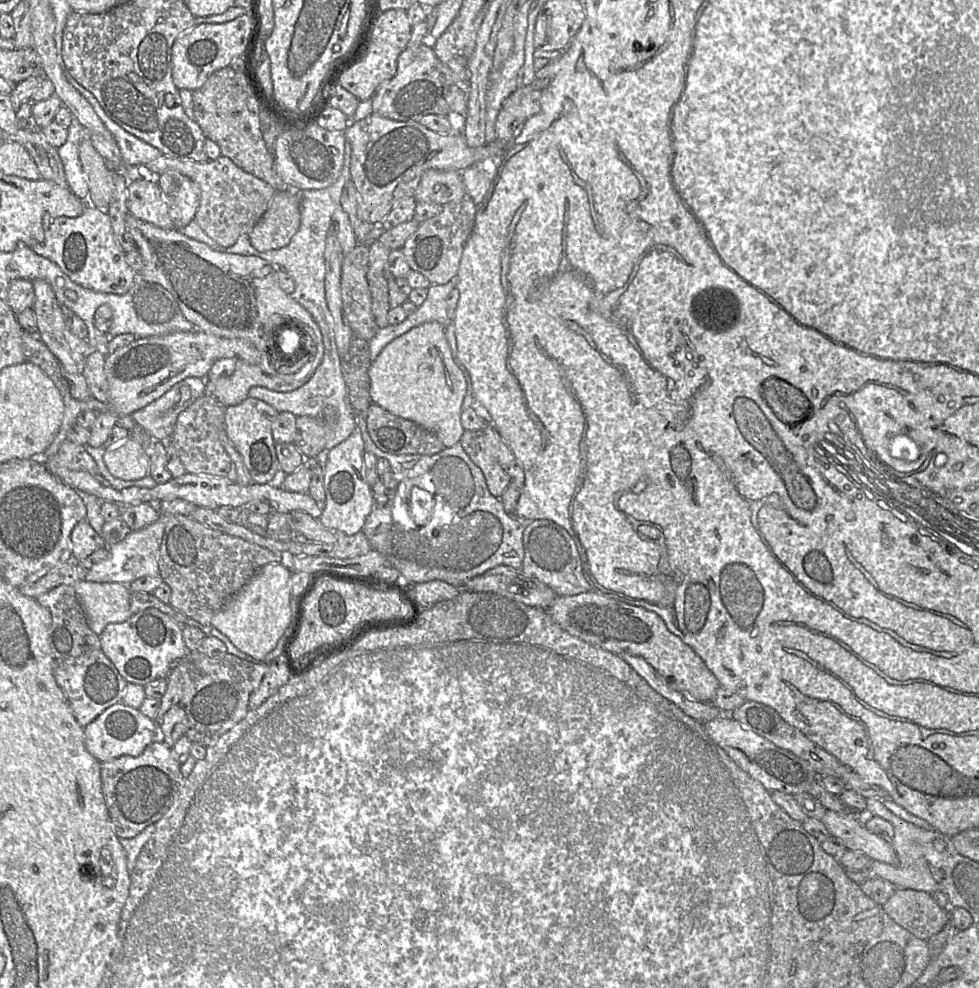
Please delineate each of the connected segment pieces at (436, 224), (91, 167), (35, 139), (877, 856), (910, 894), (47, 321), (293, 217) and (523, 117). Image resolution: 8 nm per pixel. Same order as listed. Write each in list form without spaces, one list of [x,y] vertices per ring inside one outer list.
[[[471,198],[450,202],[442,206],[441,212],[421,223],[401,248],[412,271],[424,275],[432,285],[443,285],[458,273],[464,246],[475,224],[477,205]]]
[[[90,138],[80,143],[79,157],[89,178],[88,201],[98,209],[108,209],[115,191],[114,171],[94,148]]]
[[[18,129],[14,133],[6,134],[6,140],[18,142],[25,147],[36,163],[42,179],[69,188],[58,151],[48,143],[41,131],[29,132]]]
[[[827,809],[821,821],[829,833],[847,849],[860,851],[872,860],[897,865],[898,856],[891,842],[867,830],[857,813],[859,812],[843,813]]]
[[[897,888],[882,905],[887,915],[919,939],[928,941],[950,923],[949,909],[942,908],[928,892]]]
[[[34,280],[33,286],[35,300],[32,310],[36,316],[39,338],[49,348],[65,371],[82,374],[86,359],[92,351],[91,346],[86,339],[78,338],[67,327],[62,306],[58,302],[51,285],[44,280]]]
[[[286,188],[276,192],[267,210],[247,234],[259,252],[287,246],[300,226],[299,191]]]
[[[528,84],[519,87],[502,104],[495,123],[496,140],[510,143],[524,123],[540,111],[541,90]]]

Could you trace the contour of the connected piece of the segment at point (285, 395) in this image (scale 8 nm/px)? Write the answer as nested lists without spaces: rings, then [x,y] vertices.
[[[323,323],[324,354],[320,363],[315,368],[309,380],[296,390],[290,392],[276,392],[265,387],[254,386],[248,392],[248,397],[262,400],[271,405],[278,413],[291,412],[295,416],[318,417],[326,407],[332,407],[335,411],[336,420],[328,427],[328,438],[325,449],[331,450],[346,440],[356,429],[356,414],[349,401],[345,381],[342,376],[339,354],[334,354],[328,335],[328,327]]]

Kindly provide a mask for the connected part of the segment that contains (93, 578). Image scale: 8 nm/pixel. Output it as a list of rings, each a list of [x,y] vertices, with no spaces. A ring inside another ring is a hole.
[[[159,517],[157,521],[143,529],[132,531],[119,543],[106,546],[109,548],[107,558],[89,569],[84,580],[97,583],[114,582],[128,585],[141,577],[160,576],[158,557],[164,529],[164,520]]]

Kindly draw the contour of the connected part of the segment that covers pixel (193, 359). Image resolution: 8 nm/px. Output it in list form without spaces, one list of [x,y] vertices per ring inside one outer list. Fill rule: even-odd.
[[[199,330],[137,338],[129,345],[107,354],[105,374],[109,384],[108,410],[98,414],[90,429],[88,445],[103,446],[120,417],[131,416],[186,378],[206,378],[217,360],[231,357],[250,364],[261,362],[260,352],[249,341],[217,337]]]

